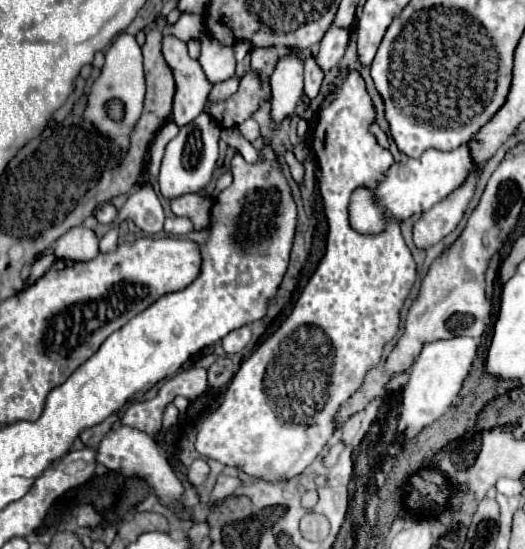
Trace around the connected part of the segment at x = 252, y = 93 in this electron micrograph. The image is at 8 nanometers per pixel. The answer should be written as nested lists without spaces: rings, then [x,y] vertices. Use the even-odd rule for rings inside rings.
[[[248,71],[242,77],[240,89],[232,97],[206,107],[206,111],[216,119],[216,123],[220,127],[230,129],[230,127],[238,127],[242,121],[250,119],[260,109],[260,103],[270,101],[270,99],[272,99],[270,83],[262,81],[258,77],[258,73]]]

